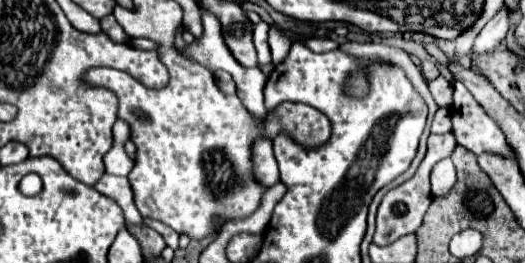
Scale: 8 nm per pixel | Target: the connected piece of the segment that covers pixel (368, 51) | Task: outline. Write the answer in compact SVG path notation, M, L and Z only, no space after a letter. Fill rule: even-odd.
M343 43L341 45L343 51L359 57L359 59L371 59L371 61L395 61L399 67L405 69L407 77L411 77L415 89L419 89L419 93L423 93L425 101L429 103L431 111L435 107L433 99L431 99L431 93L427 89L427 81L421 77L417 65L411 61L411 57L399 49L399 47L393 47L393 45L387 45L387 43Z

